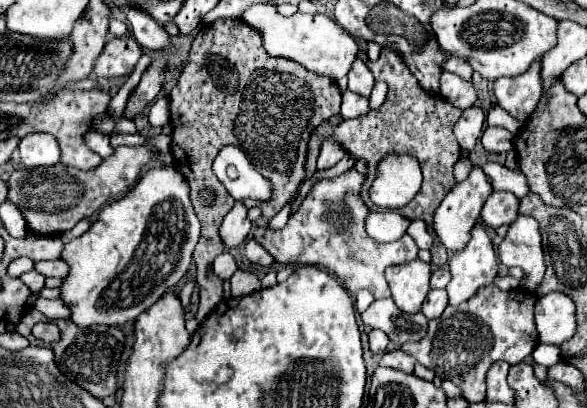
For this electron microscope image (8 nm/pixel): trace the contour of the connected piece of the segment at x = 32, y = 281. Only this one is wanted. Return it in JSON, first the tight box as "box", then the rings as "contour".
{"box":[20,271,46,309],"contour":[[[28,271],[28,273],[20,275],[20,279],[22,279],[22,281],[28,285],[28,289],[30,289],[30,297],[28,297],[28,301],[26,301],[26,307],[32,309],[34,303],[36,303],[36,299],[40,297],[40,289],[44,287],[46,277],[44,277],[42,273],[38,273],[38,271]]]}

